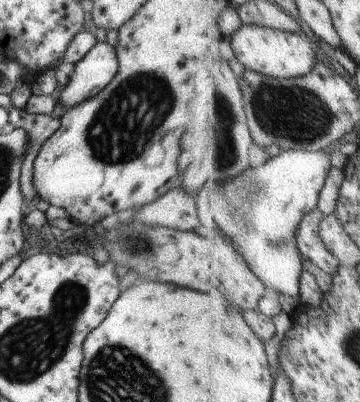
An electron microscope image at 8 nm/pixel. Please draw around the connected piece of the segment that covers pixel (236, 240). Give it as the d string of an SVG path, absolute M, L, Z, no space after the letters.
M286 150L236 180L218 187L207 184L196 198L202 230L223 234L268 288L301 301L305 267L297 232L305 216L320 208L321 193L334 166L331 156L330 150Z

